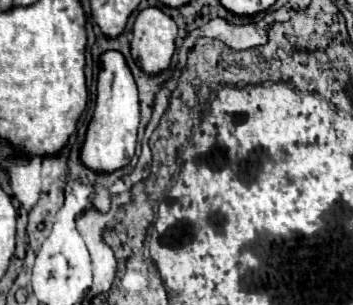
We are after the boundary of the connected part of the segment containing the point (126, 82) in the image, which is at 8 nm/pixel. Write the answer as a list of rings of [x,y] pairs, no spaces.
[[[105,52],[101,56],[99,68],[101,70],[97,78],[97,106],[87,126],[79,160],[85,168],[93,170],[95,174],[109,174],[127,166],[135,156],[139,100],[137,100],[137,86],[131,76],[131,70],[127,68],[125,58],[119,52]]]

